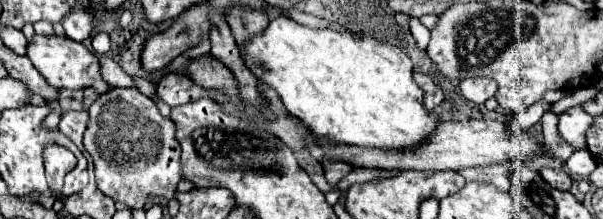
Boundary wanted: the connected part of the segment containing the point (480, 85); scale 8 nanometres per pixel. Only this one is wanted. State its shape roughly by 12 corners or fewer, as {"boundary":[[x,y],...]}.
{"boundary":[[487,76],[461,80],[461,94],[473,104],[495,96]]}

